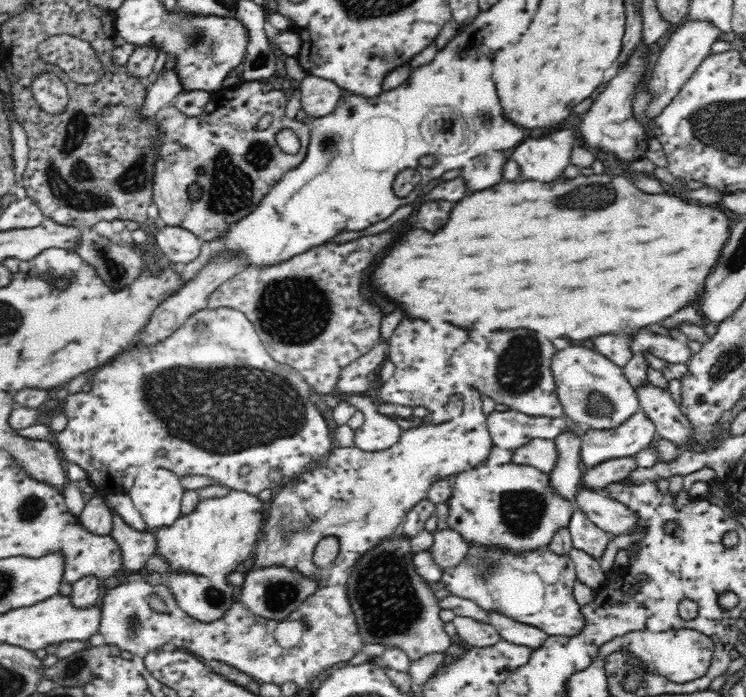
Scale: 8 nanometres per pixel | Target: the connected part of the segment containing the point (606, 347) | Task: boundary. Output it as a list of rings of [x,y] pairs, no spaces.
[[[603,334],[592,338],[592,349],[604,355],[606,359],[612,361],[616,366],[623,367],[630,362],[633,357],[631,349],[631,334]]]

